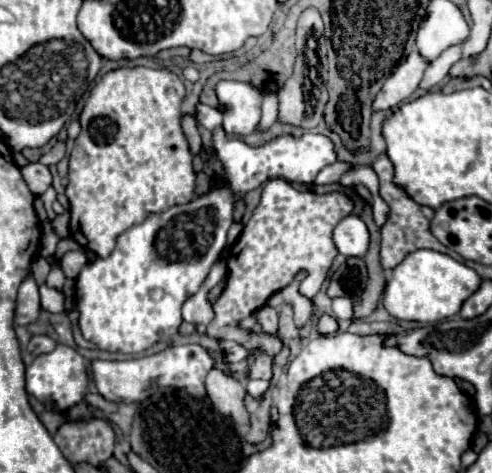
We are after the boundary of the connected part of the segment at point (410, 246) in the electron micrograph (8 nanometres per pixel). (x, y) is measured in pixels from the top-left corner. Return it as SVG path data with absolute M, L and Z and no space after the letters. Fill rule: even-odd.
M379 154L379 158L375 160L373 164L377 176L379 176L379 182L381 182L381 198L389 204L389 218L387 222L383 224L381 228L381 266L383 268L389 268L393 270L397 264L401 264L401 260L415 252L415 250L421 250L421 248L431 248L431 250L437 250L437 252L443 252L455 260L463 260L457 252L449 250L447 246L443 246L429 230L429 224L431 224L431 218L435 214L433 208L429 206L421 206L417 204L415 200L411 200L409 196L405 196L405 190L403 188L397 188L397 184L393 184L393 164L389 164L389 158L383 154Z

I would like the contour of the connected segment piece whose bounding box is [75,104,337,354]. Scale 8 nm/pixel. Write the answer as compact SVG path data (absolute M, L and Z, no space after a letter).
M197 104L195 118L213 136L213 150L223 166L223 176L207 194L131 226L117 238L117 246L109 258L95 258L77 276L75 302L81 314L79 328L83 338L95 342L99 350L135 354L175 336L183 322L183 302L199 290L227 244L235 202L271 178L313 184L315 176L337 160L333 140L323 134L283 134L255 148L225 134L217 108Z

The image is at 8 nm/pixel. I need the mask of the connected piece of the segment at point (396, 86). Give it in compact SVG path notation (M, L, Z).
M409 54L405 64L401 64L383 84L379 94L373 100L373 112L379 110L393 110L401 102L405 102L419 86L423 72L427 68L427 62L417 54Z

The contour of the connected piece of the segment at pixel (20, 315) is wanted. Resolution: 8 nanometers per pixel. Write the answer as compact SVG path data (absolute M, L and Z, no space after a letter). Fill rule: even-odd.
M29 274L29 276L21 282L21 286L19 286L19 292L17 292L17 304L15 304L15 318L13 318L13 322L19 324L19 326L31 324L31 322L37 320L39 310L41 310L39 290L37 290L37 284L35 284L33 276Z

